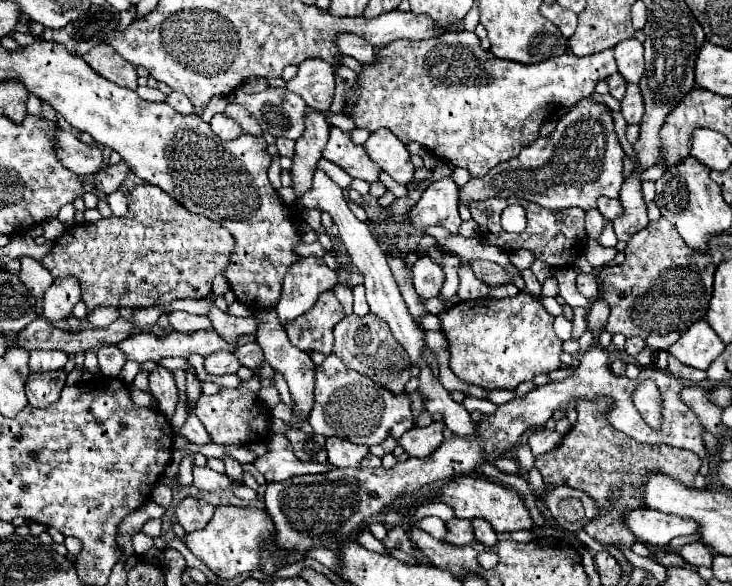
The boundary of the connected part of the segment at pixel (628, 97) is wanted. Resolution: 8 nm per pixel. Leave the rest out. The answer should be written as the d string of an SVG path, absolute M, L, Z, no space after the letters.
M627 83L627 91L625 91L625 97L621 101L621 113L625 117L625 121L631 125L631 123L639 123L641 117L643 117L643 97L641 97L641 91L639 91L639 85L633 85L633 83Z

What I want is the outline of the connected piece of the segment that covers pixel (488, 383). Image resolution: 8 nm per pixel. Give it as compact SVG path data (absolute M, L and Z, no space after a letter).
M519 291L507 299L473 299L461 301L439 315L441 329L449 341L449 367L465 383L491 389L515 389L539 373L561 367L561 339L553 331L549 315L537 297Z

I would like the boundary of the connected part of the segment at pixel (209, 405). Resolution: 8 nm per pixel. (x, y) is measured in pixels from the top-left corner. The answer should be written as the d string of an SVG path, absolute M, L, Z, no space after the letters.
M251 377L243 381L235 389L221 387L215 395L201 395L195 405L195 415L205 425L213 443L219 445L243 445L243 443L257 443L267 441L271 435L271 411L269 407L257 397L261 389L259 377Z

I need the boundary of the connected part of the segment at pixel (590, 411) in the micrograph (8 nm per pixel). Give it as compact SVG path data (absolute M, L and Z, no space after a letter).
M581 401L581 407L577 407L575 427L563 435L563 441L557 445L557 449L537 457L535 467L541 471L547 487L567 485L581 489L591 499L595 499L599 505L599 515L585 525L585 531L605 545L623 549L637 541L625 525L625 515L633 509L645 507L642 498L645 476L649 473L665 473L693 489L701 459L687 449L639 443L629 435L613 429L609 421L605 421L605 413L601 413L601 409L605 409L605 401L597 401L597 405L593 405L593 401Z

